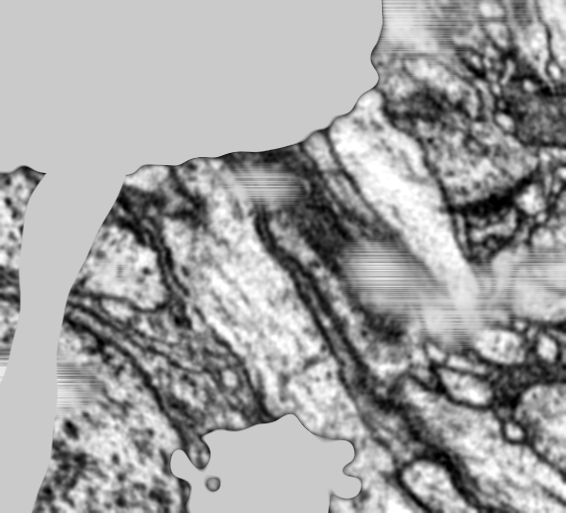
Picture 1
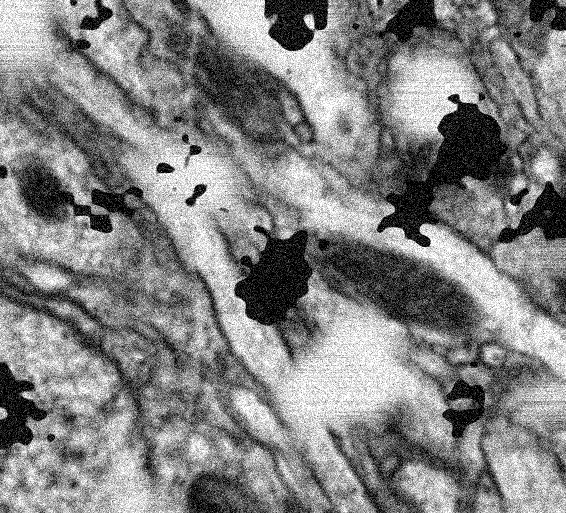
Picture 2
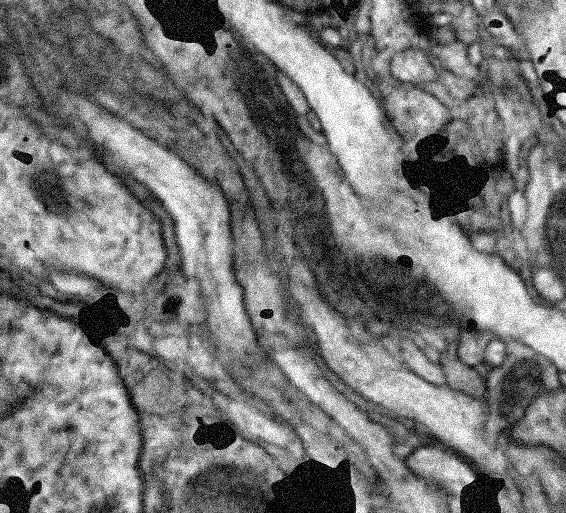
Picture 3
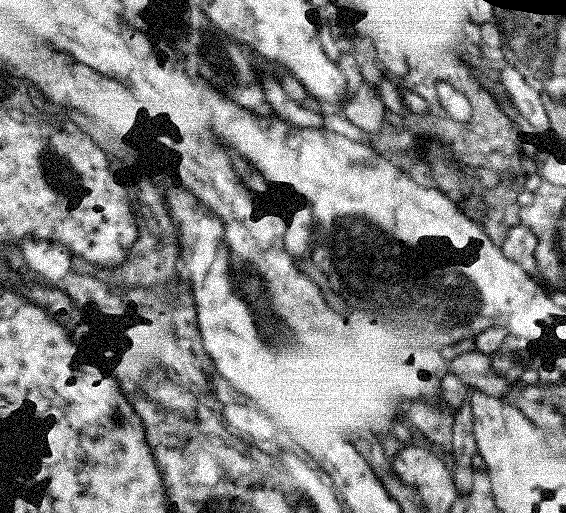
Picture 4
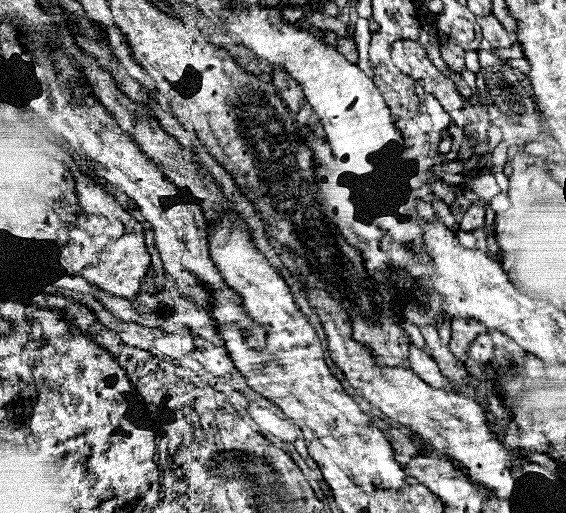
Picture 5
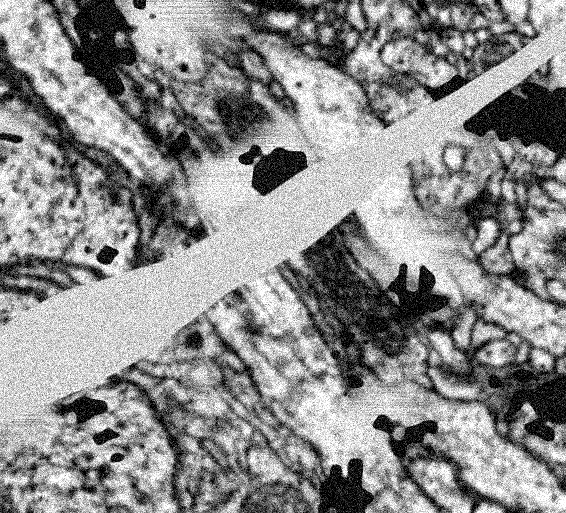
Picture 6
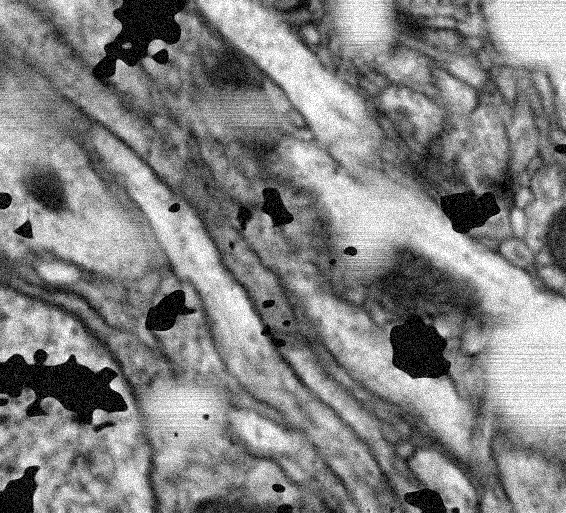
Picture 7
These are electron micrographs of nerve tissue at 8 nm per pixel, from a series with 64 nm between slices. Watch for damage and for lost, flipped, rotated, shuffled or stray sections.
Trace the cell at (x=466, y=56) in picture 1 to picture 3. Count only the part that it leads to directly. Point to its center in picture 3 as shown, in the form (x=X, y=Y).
(x=454, y=59)

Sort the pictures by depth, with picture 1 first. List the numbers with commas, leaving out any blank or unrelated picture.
1, 6, 5, 3, 7, 2, 4

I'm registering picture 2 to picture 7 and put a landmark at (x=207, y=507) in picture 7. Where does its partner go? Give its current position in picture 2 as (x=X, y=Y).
(x=207, y=479)

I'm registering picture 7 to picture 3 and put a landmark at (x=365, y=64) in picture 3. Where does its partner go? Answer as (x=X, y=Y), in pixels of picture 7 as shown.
(x=346, y=60)

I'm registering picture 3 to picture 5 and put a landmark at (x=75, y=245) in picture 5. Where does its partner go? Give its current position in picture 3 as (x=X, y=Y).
(x=84, y=243)

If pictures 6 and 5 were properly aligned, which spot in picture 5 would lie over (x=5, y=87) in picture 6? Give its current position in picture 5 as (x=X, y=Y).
(x=9, y=115)

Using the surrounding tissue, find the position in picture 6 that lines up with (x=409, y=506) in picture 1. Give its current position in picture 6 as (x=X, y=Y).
(x=419, y=502)

